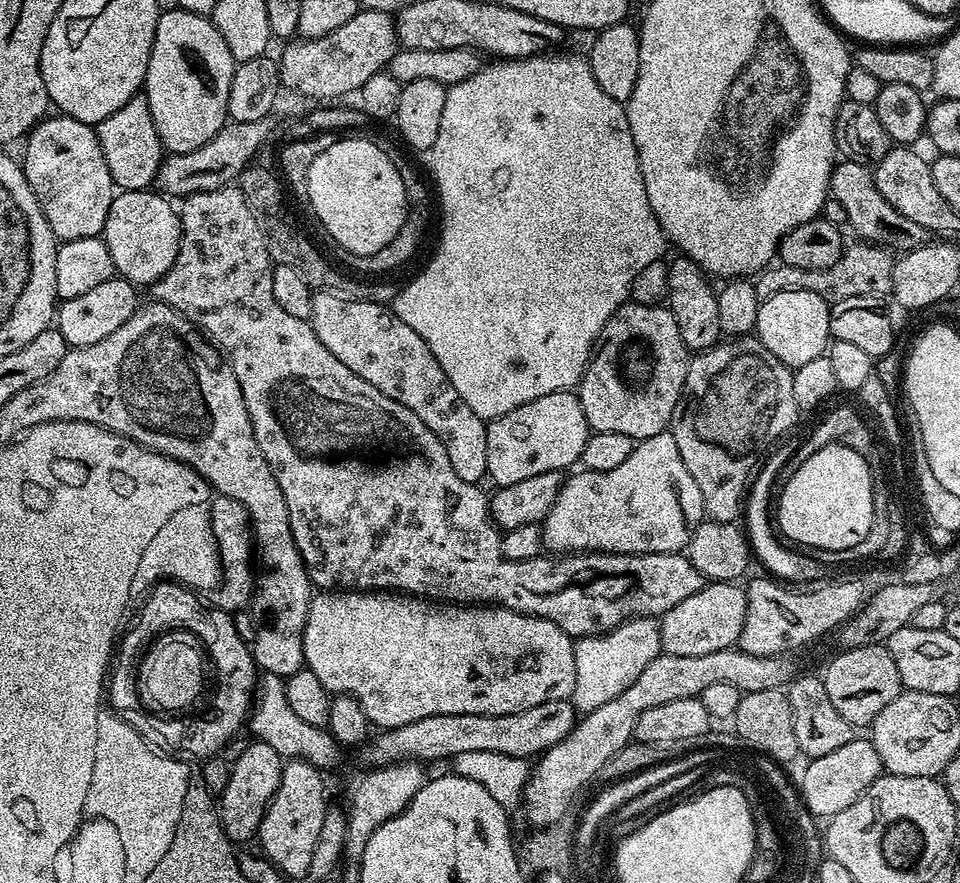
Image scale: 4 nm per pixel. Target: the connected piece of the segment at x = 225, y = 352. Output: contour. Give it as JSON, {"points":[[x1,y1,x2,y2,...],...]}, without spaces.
{"points":[[229,186,218,190,202,190,198,194,183,197,179,205,180,245,178,258,174,258,174,266,162,274,150,286,151,299,159,304,166,304,178,310,191,324,196,325,217,348,220,349,226,363,232,367,232,373,242,386,243,397,246,398,246,410,250,414,250,422,254,430,254,438,258,442,258,450,266,458,274,478,278,478,278,486,282,486,282,498,286,498,286,506,290,510,290,530,294,534,294,542,302,554,302,562,308,571,313,585,320,590,391,590,401,594,411,594,427,598,433,602,455,602,461,606,499,606,521,612,527,616,546,618,554,622,567,636,598,636,601,632,626,624,638,616,659,618,666,610,678,606,690,598,690,594,698,594,706,581,698,570,689,562,687,555,679,552,666,554,618,554,617,552,581,552,579,554,541,554,532,560,508,560,500,549,501,529,490,515,490,500,484,496,483,487,462,482,458,474,454,474,454,466,446,454,446,446,414,414,414,410,406,410,394,398,386,398,366,378,358,378,350,366,342,366,322,342,318,342,318,334,314,334,311,323,302,318,294,318,274,302,274,278,272,270,274,261,267,246,267,238,260,229,255,216,240,193,239,187]]}

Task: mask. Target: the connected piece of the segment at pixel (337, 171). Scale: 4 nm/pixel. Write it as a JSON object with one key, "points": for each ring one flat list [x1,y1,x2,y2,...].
{"points":[[337,138,334,146,322,150,314,162,310,162,308,175,309,200,311,215,326,226,331,237,351,254,374,255,383,247,393,242,410,211,410,195,405,188,405,177,400,176,398,169,386,154,376,145,375,139,356,140,360,138]]}

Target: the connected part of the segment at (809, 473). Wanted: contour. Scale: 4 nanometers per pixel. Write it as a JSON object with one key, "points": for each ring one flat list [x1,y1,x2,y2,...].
{"points":[[828,444,806,458,778,492,774,519,781,532,794,542,814,546,818,553,854,547,870,533,874,514,873,478,866,462,854,450]]}

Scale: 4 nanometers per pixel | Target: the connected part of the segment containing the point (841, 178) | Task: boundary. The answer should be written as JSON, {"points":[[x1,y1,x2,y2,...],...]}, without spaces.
{"points":[[851,158,841,159,832,169,830,196,846,210,847,227,853,228,860,235,857,237,861,241,891,249,892,243,896,240,900,250,919,248,921,244,925,243,924,228,918,226,918,222,910,222,910,218,902,218,902,214,898,214,898,210,894,210,894,206,890,206,890,202,886,202,886,198,882,198,876,185,873,169,867,163]]}

